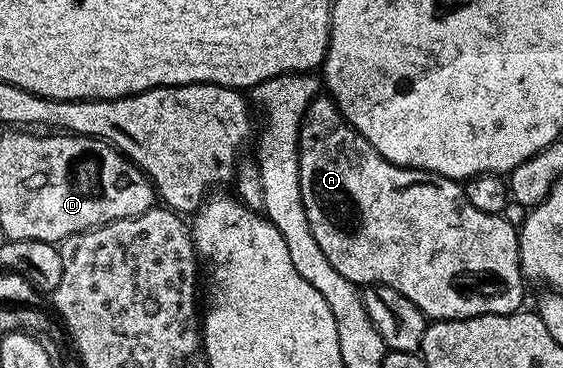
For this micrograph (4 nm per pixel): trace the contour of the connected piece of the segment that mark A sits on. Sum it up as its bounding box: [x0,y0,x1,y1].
[298,96,527,320]

